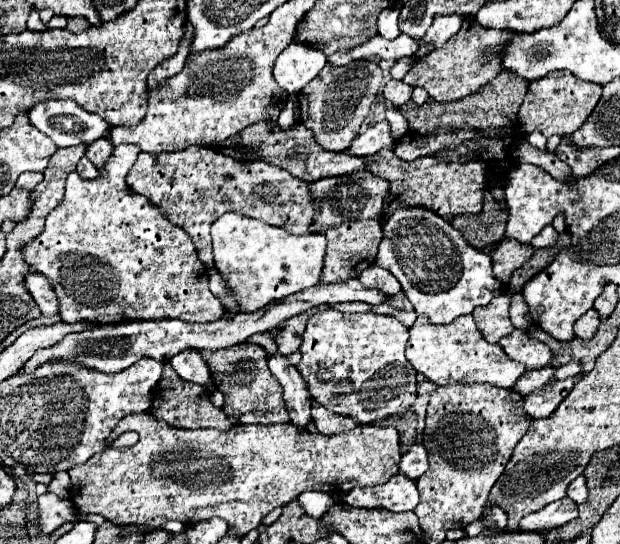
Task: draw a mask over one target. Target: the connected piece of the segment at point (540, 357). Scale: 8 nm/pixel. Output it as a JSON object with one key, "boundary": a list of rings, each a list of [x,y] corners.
{"boundary":[[[514,330],[510,336],[500,340],[500,346],[508,354],[508,358],[524,364],[528,370],[536,370],[548,364],[550,348],[530,336],[526,330]]]}

